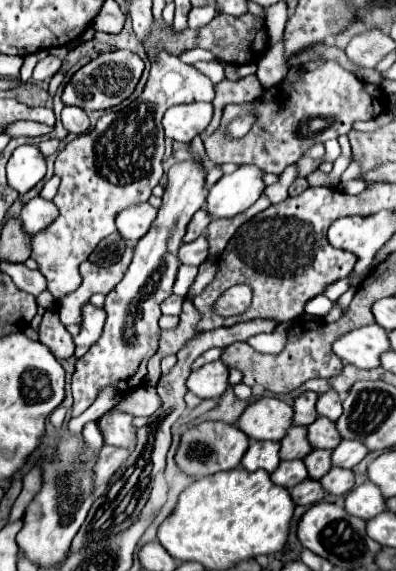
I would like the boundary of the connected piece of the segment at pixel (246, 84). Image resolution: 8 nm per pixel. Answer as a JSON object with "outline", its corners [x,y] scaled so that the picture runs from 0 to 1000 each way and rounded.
{"outline":[[[649,131],[614,135],[614,138],[598,142],[598,145],[563,138],[558,145],[543,149],[540,156],[543,172],[535,182],[538,187],[543,187],[543,198],[538,198],[533,215],[528,215],[528,222],[523,222],[523,233],[528,233],[528,236],[538,236],[538,233],[553,226],[553,212],[558,212],[558,201],[563,201],[568,184],[583,180],[629,180],[629,177],[654,173],[654,166],[664,163],[664,152],[659,152]]]}

